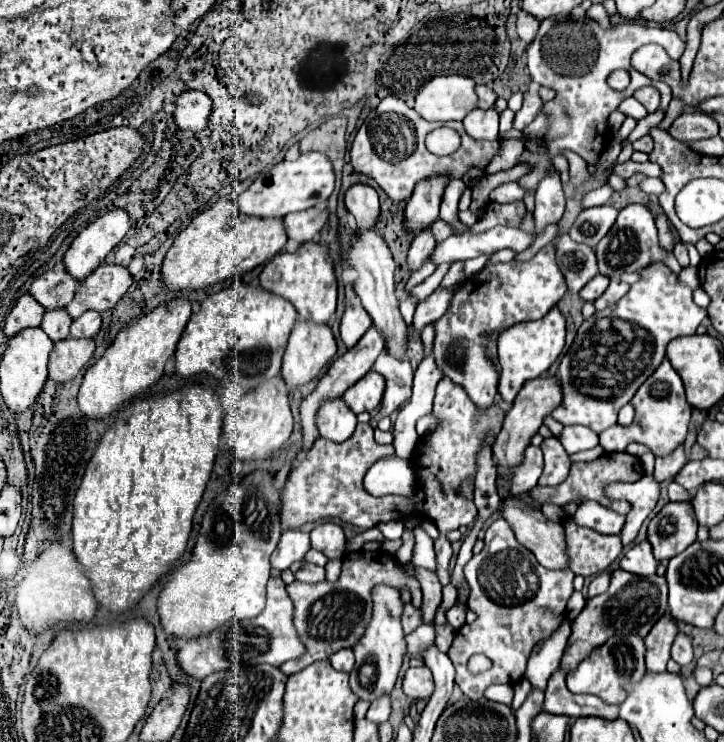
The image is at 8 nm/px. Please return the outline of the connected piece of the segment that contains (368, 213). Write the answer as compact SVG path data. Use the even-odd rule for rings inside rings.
M362 182L350 186L344 202L346 202L346 208L354 214L358 228L368 228L378 222L378 212L380 212L378 192L372 186Z

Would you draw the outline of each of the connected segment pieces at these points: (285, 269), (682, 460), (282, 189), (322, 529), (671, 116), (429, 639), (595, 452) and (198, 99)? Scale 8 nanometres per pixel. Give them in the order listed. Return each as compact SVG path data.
M308 242L300 246L294 254L282 252L276 258L272 258L260 272L260 286L292 302L300 320L308 320L314 324L328 324L332 314L336 312L336 288L338 286L336 286L334 268L328 258L328 250L316 242Z
M684 445L678 446L670 455L655 458L654 477L663 482L674 477L687 463Z
M308 152L294 162L280 162L268 174L260 174L248 190L244 190L236 204L240 212L256 218L284 218L290 212L322 206L334 190L334 170L326 154Z
M326 522L326 524L316 526L310 532L310 542L312 542L312 548L326 554L330 560L342 558L346 554L346 538L338 524Z
M673 98L668 106L664 119L657 125L658 128L667 130L671 126L672 122L682 114L684 106L685 103L683 101Z
M420 625L414 632L405 637L406 652L408 654L422 654L428 650L435 641L435 630L433 625Z
M596 446L596 448L592 448L592 450L572 454L572 456L570 456L570 460L572 460L572 462L578 462L578 460L596 460L596 458L598 458L598 456L602 456L602 454L604 454L604 450L602 450L600 446Z
M186 90L176 100L174 120L180 130L202 132L210 122L212 100L206 92L200 90Z

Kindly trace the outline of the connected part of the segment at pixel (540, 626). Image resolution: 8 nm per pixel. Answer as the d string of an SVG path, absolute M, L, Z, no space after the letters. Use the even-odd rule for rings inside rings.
M500 518L492 522L484 536L486 546L474 554L464 566L470 584L468 608L478 614L472 624L464 624L448 650L456 668L456 684L468 698L482 698L488 686L514 686L524 678L526 662L536 644L548 640L566 616L566 602L572 596L574 574L570 570L548 570L538 564L532 552L516 540L512 526ZM484 654L492 660L492 668L482 674L468 670L468 656Z

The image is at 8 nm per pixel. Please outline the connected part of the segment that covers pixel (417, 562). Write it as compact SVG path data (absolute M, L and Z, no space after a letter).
M418 526L414 528L414 536L416 536L416 544L414 544L414 554L412 554L412 564L428 572L436 572L438 564L436 564L436 554L434 554L434 542Z

